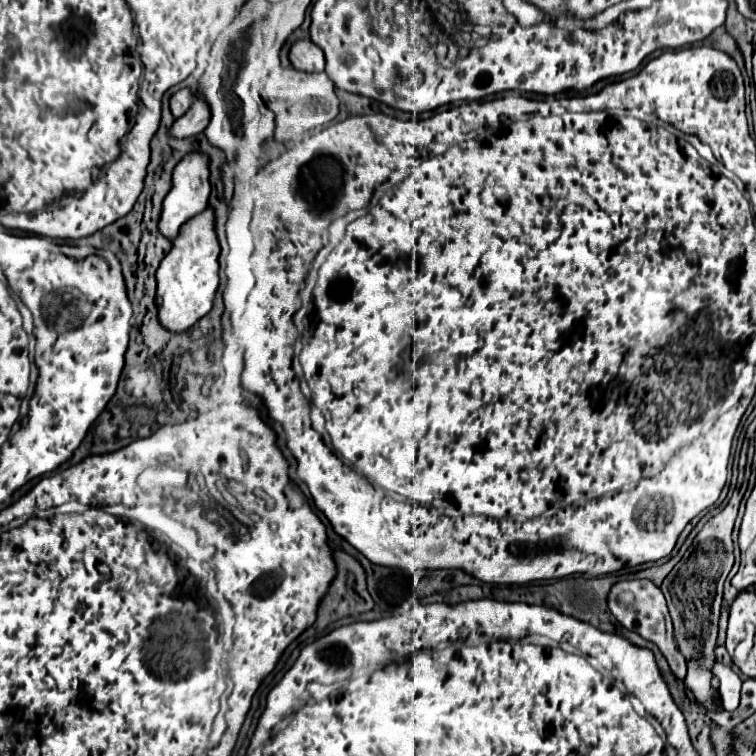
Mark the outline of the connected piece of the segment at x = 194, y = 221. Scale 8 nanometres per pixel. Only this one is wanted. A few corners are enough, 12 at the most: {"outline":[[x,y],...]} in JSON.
{"outline":[[214,208],[182,224],[156,272],[164,328],[210,312],[220,284]]}

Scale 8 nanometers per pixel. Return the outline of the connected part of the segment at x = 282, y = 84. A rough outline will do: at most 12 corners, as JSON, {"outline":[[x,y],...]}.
{"outline":[[292,66],[266,78],[262,96],[276,116],[274,140],[338,116],[326,72]]}

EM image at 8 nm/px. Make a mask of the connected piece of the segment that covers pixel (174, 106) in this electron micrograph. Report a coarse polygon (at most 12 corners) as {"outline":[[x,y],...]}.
{"outline":[[182,88],[170,98],[174,118],[192,106],[192,90]]}

